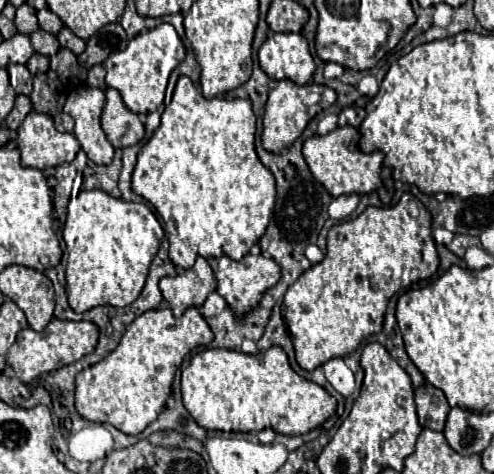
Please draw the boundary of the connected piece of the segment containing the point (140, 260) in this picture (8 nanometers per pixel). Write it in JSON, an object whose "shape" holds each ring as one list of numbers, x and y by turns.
{"shape":[[94,189,78,191,70,197,62,237,68,249,68,303,76,313,84,313,98,305,126,307,136,301,146,283,148,267,158,253,164,231,146,205,128,203]]}

